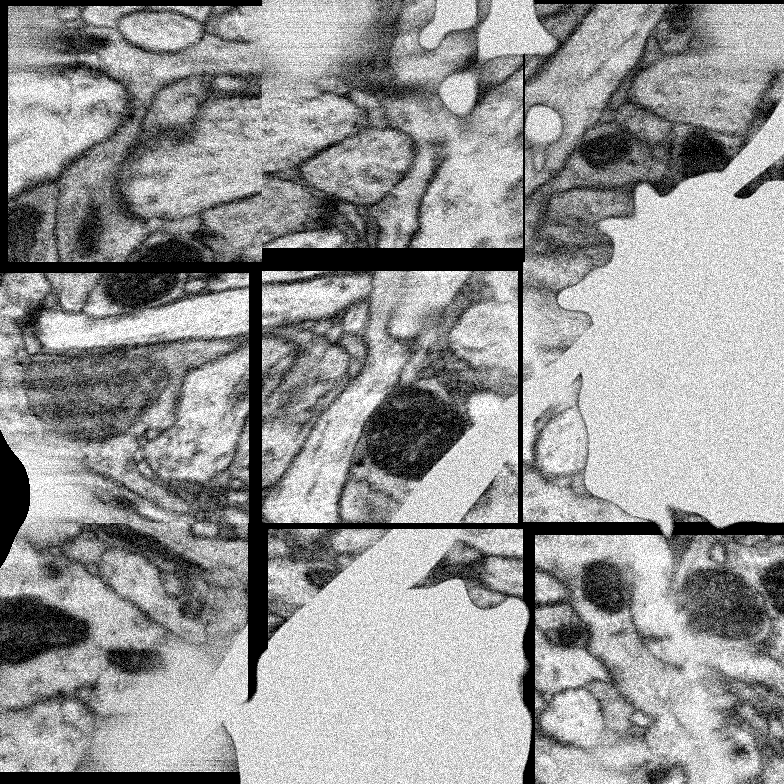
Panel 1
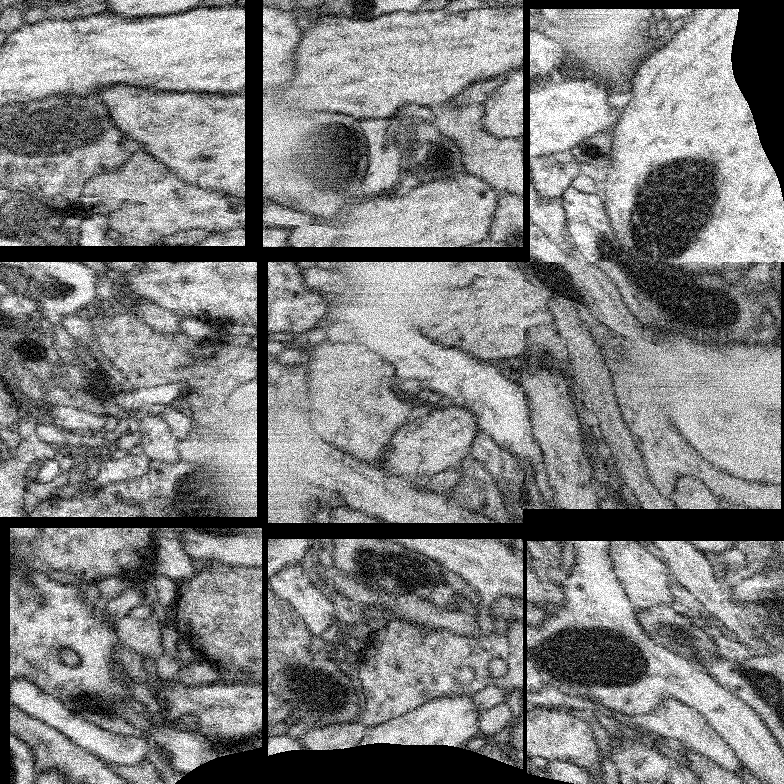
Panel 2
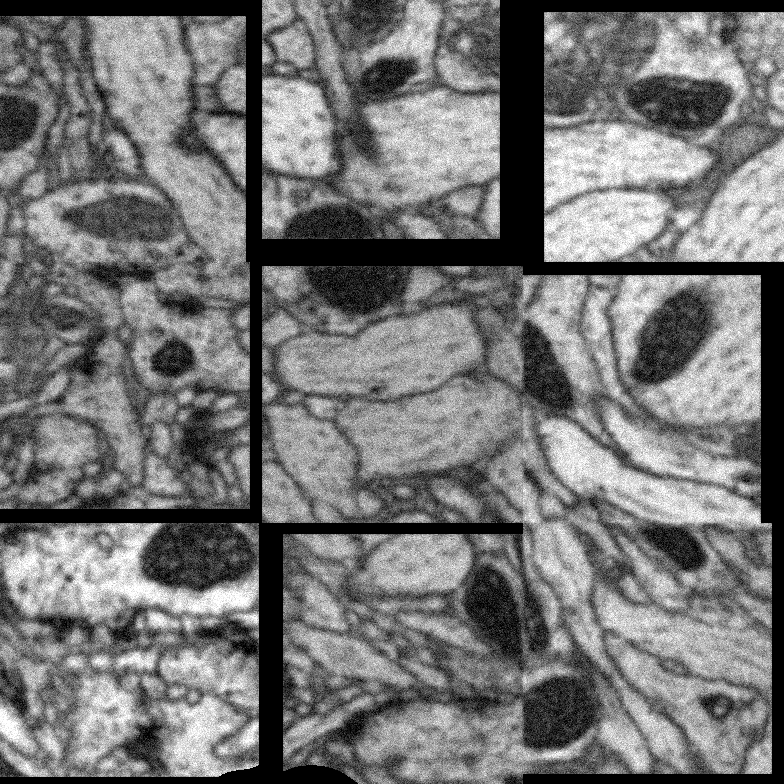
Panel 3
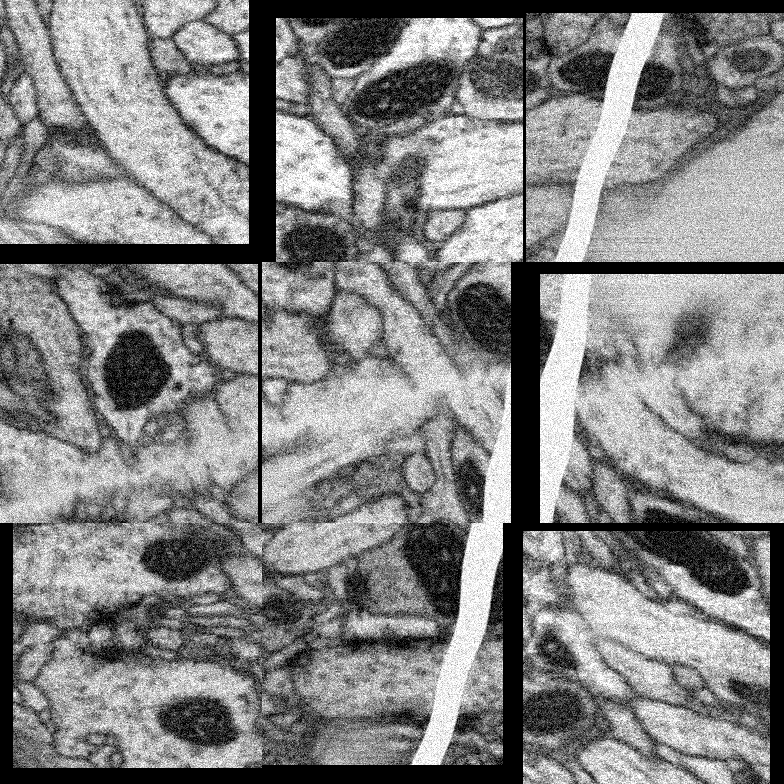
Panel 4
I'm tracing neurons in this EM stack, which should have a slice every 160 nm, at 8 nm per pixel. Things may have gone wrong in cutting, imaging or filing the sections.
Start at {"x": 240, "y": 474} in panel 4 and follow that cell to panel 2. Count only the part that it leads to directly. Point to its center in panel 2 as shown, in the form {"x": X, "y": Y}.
{"x": 490, "y": 567}

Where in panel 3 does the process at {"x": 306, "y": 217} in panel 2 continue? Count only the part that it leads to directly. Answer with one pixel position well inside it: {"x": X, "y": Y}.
{"x": 272, "y": 333}

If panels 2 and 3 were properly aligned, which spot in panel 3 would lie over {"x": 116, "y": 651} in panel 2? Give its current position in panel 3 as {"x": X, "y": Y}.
{"x": 97, "y": 700}

